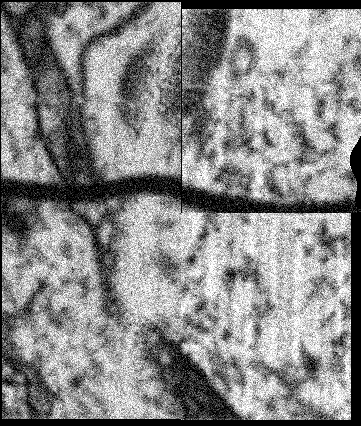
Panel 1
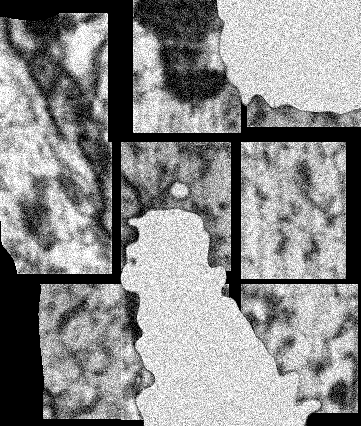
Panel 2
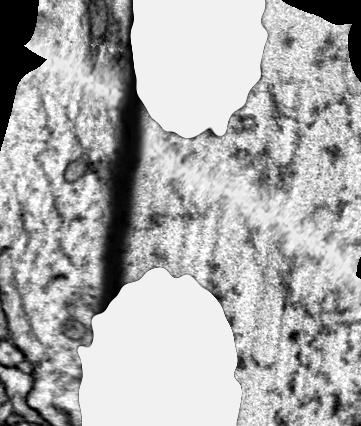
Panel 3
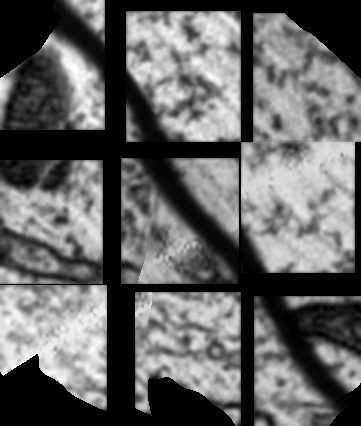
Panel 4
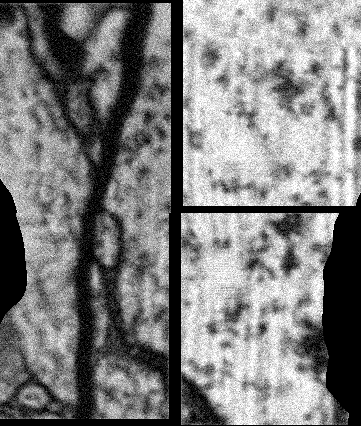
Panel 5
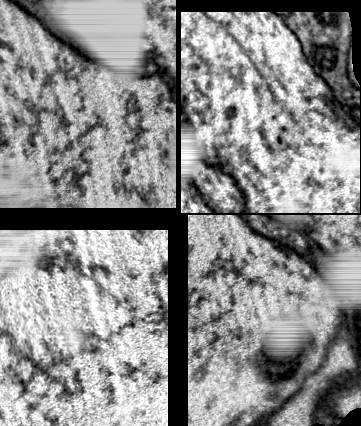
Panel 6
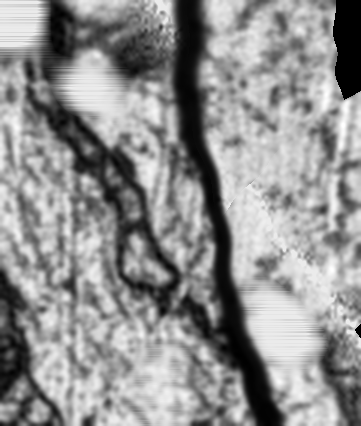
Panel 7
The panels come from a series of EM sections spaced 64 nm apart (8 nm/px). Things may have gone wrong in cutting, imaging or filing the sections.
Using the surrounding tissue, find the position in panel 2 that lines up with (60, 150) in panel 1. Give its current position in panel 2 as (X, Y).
(72, 139)

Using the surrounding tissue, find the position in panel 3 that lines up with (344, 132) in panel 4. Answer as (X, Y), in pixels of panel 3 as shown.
(350, 316)

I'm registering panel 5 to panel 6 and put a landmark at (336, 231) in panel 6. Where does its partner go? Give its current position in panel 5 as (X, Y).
(65, 161)

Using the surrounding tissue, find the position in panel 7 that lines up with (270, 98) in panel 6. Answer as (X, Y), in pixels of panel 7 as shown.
(71, 319)

